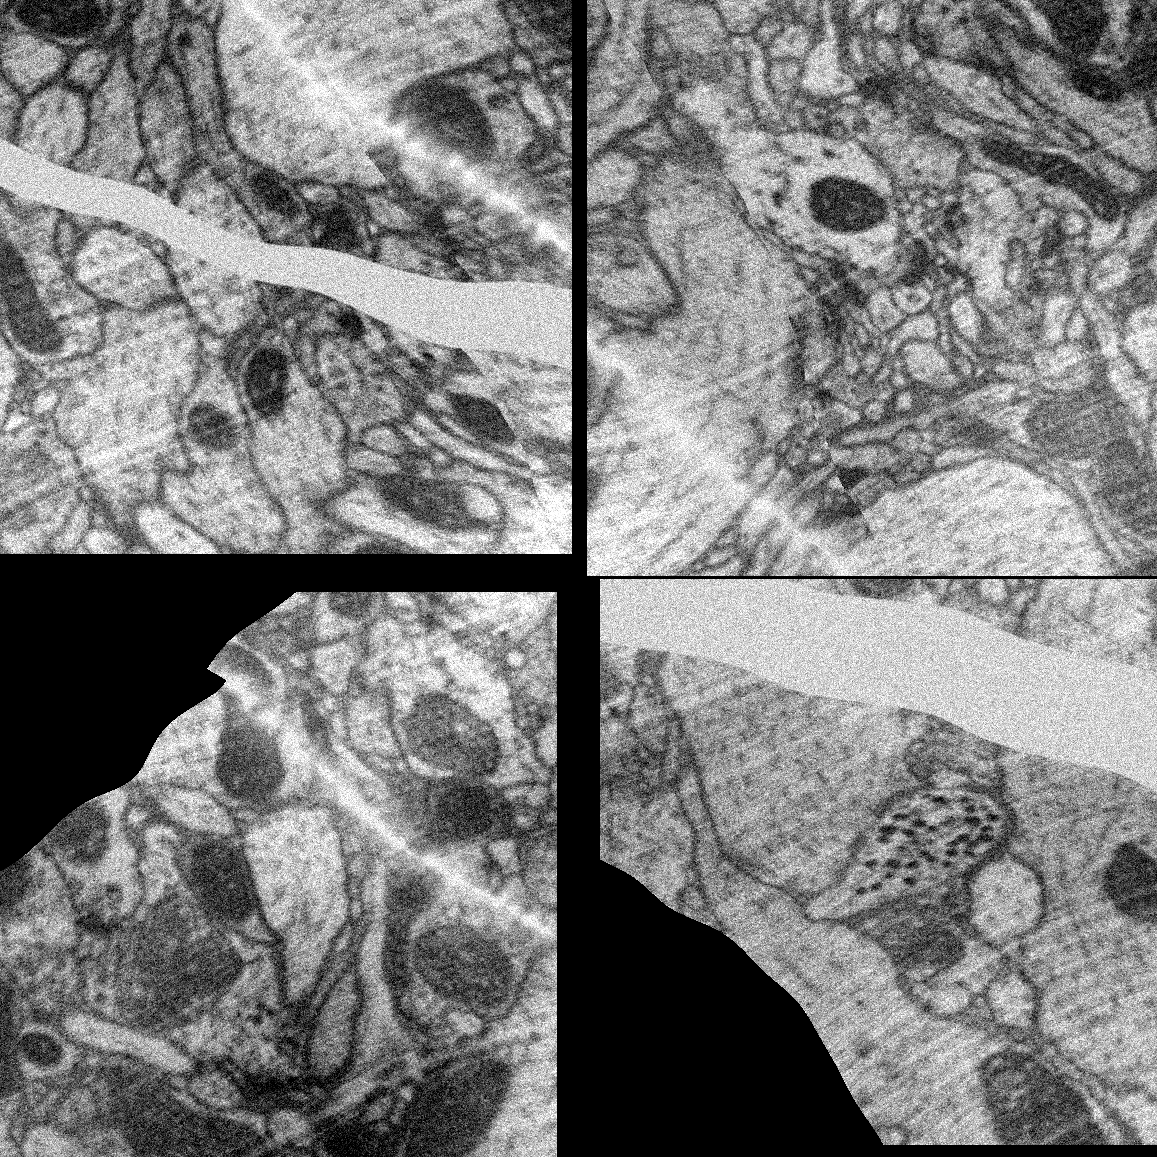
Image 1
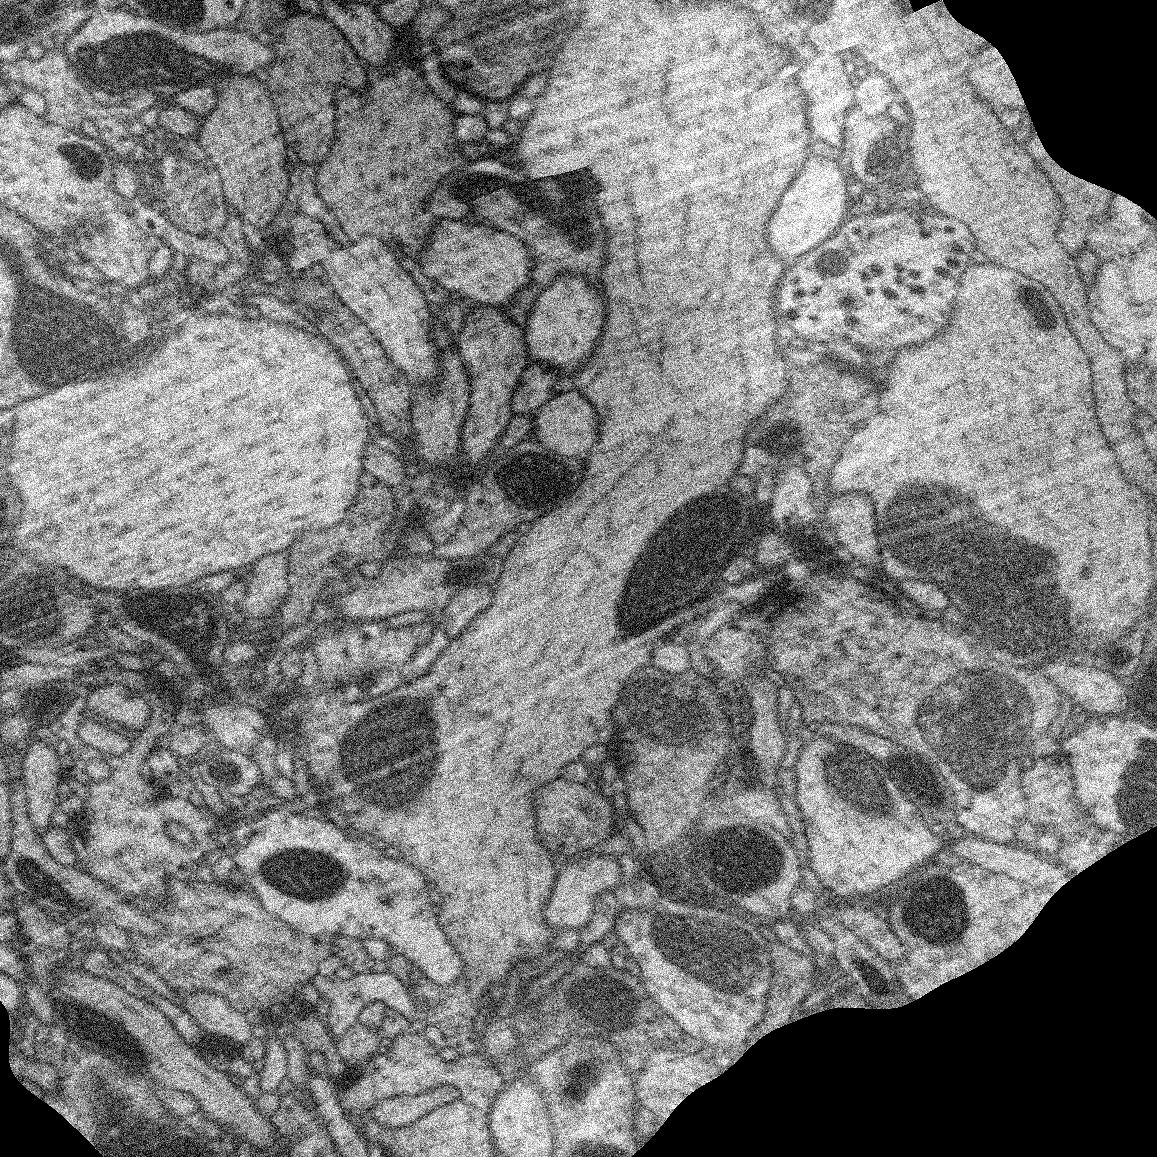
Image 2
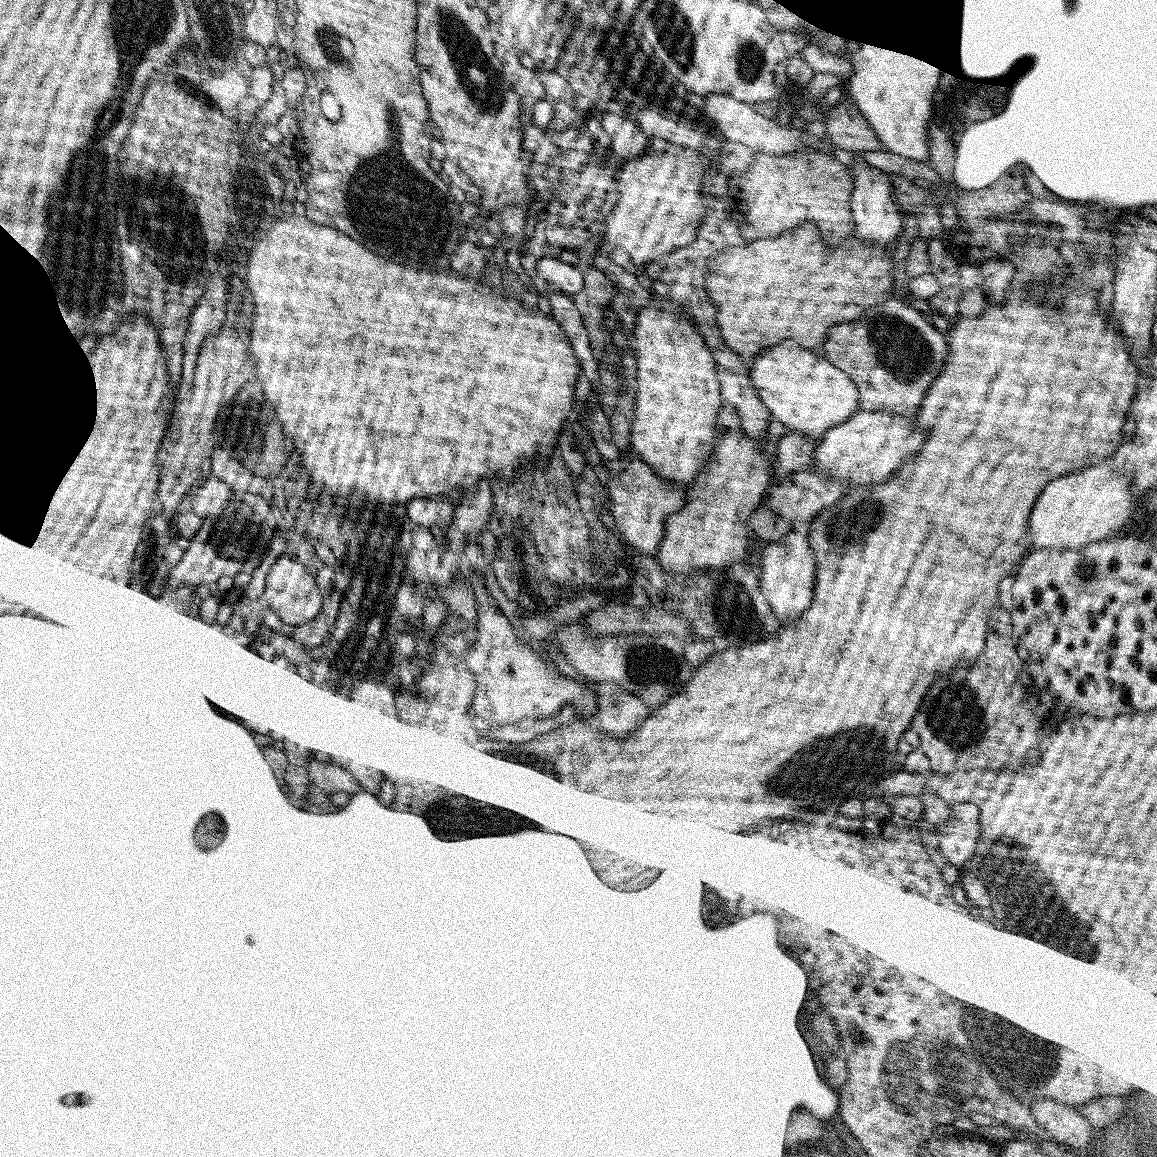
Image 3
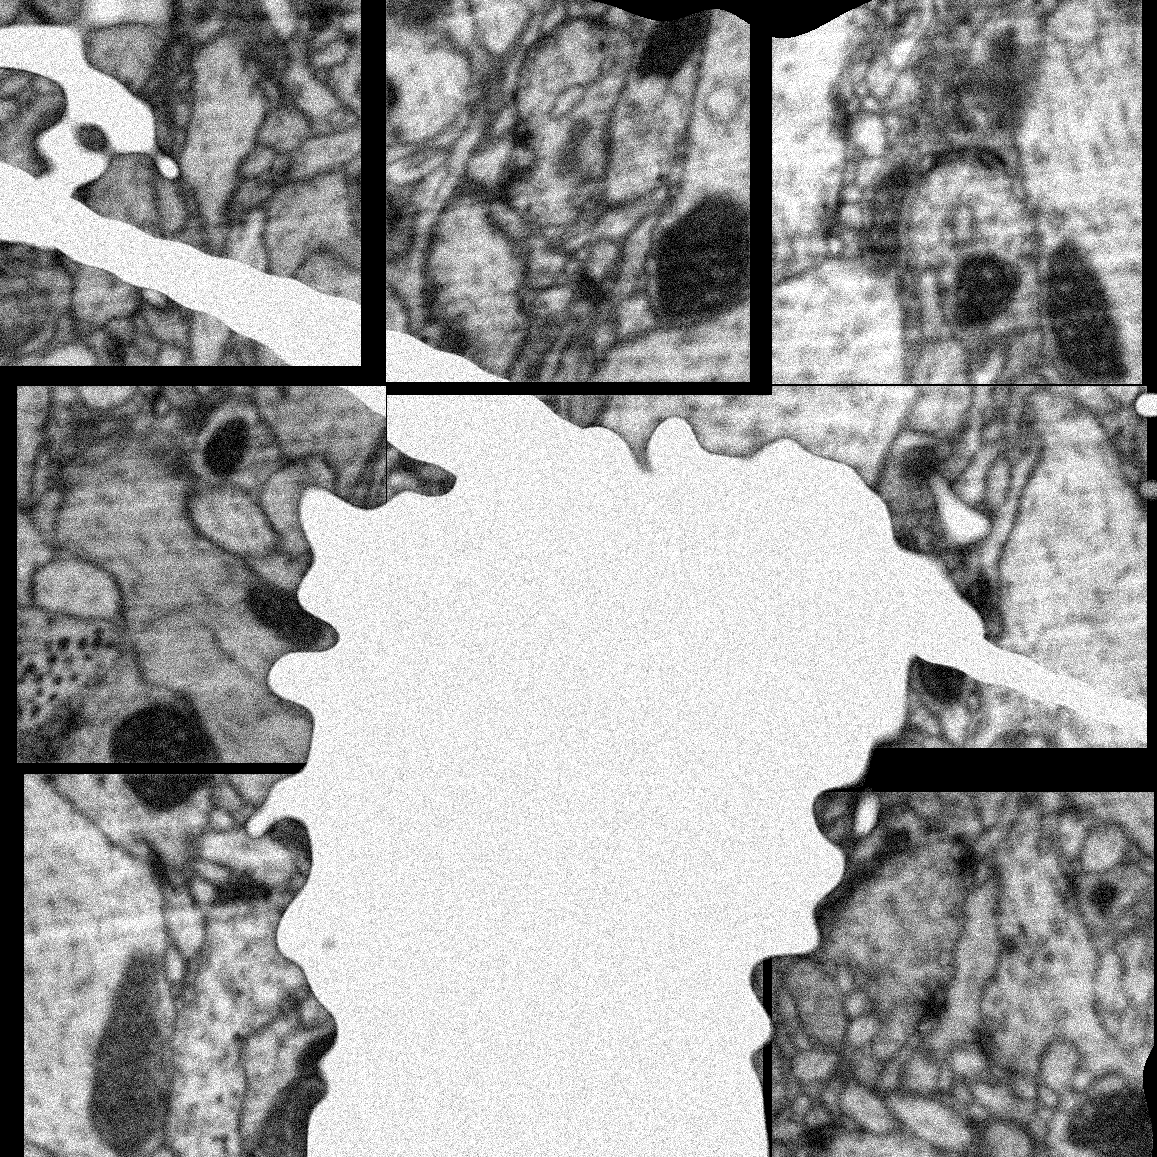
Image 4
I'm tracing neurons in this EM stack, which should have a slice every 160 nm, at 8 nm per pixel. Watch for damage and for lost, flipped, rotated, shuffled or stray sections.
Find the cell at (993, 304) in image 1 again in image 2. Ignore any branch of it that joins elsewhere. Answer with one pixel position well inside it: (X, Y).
(129, 845)

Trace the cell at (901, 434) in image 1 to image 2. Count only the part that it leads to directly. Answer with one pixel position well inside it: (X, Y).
(268, 593)

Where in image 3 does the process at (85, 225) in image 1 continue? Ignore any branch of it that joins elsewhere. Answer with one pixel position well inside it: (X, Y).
(712, 532)

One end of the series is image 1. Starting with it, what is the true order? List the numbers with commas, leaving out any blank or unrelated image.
1, 2, 3, 4

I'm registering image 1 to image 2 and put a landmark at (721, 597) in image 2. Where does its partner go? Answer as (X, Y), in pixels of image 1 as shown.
(406, 1071)

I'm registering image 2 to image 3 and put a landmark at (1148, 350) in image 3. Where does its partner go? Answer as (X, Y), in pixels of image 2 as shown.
(752, 73)

